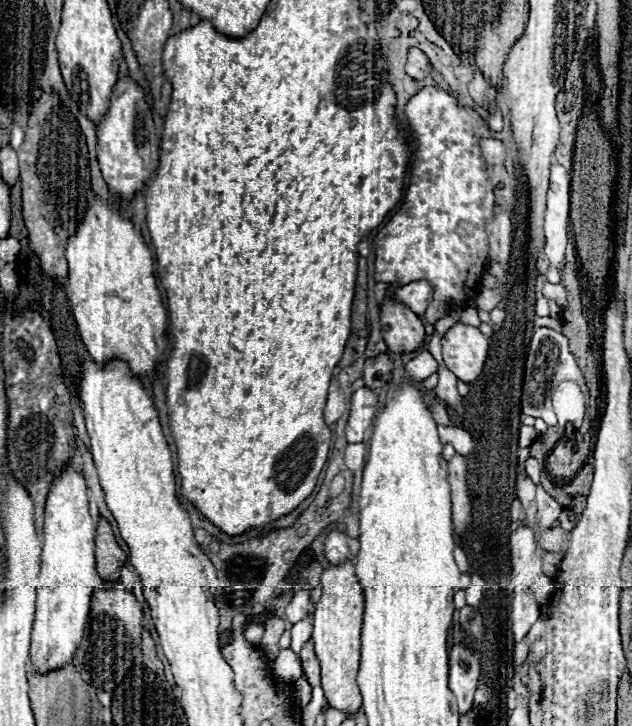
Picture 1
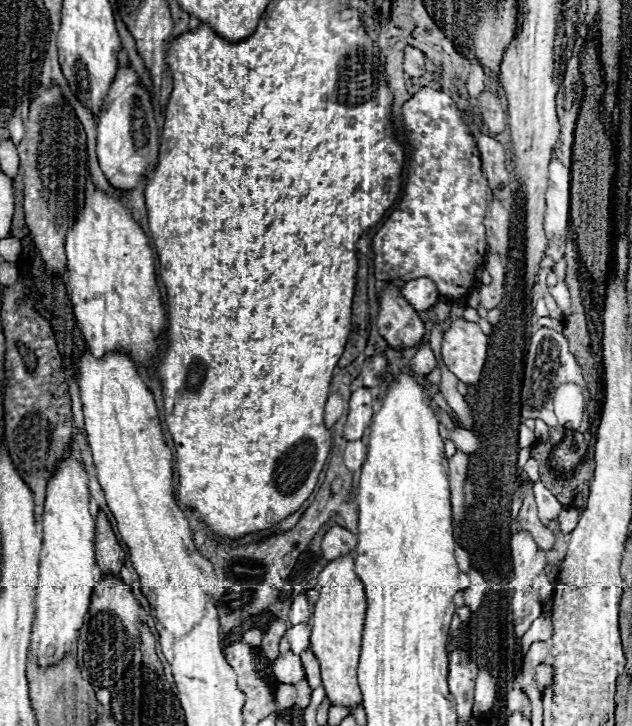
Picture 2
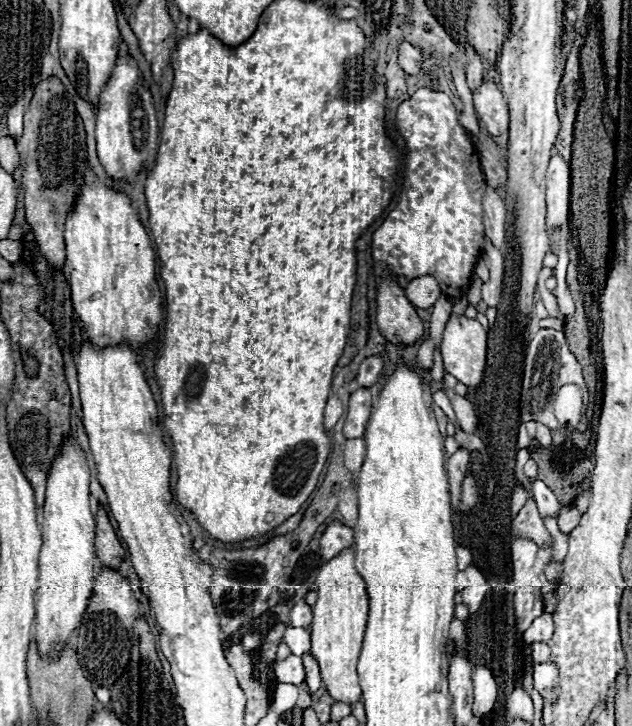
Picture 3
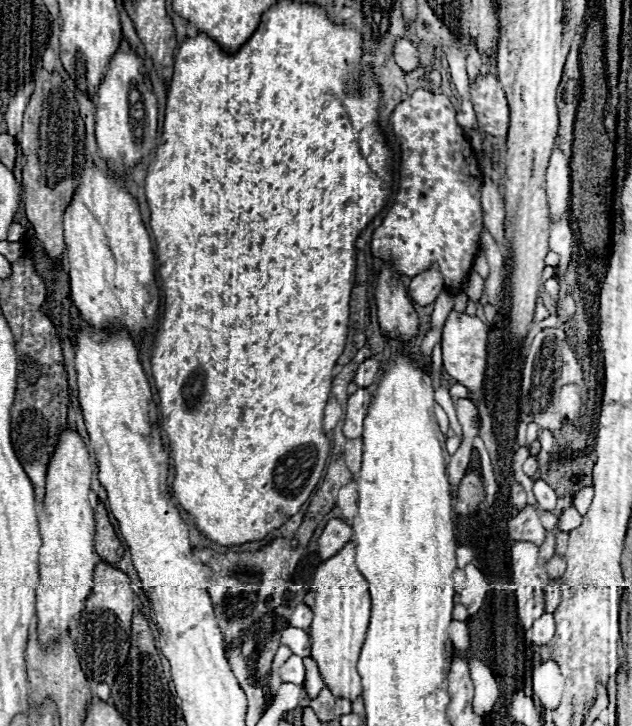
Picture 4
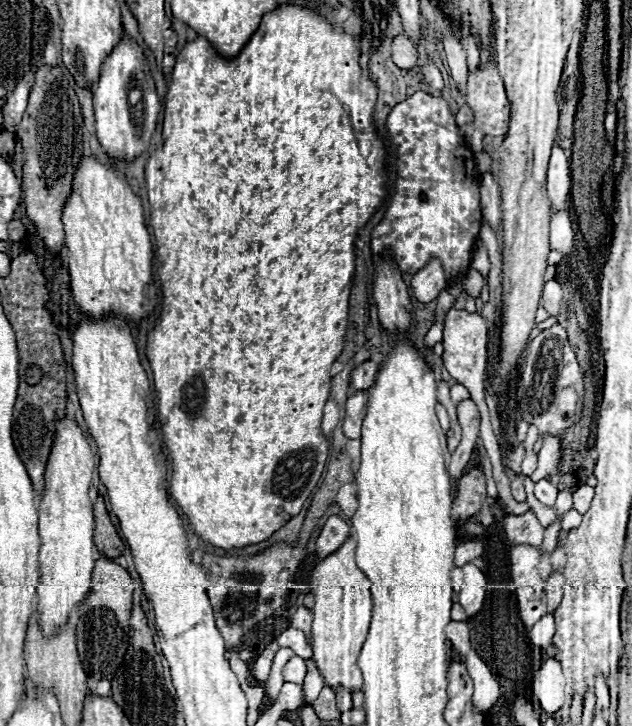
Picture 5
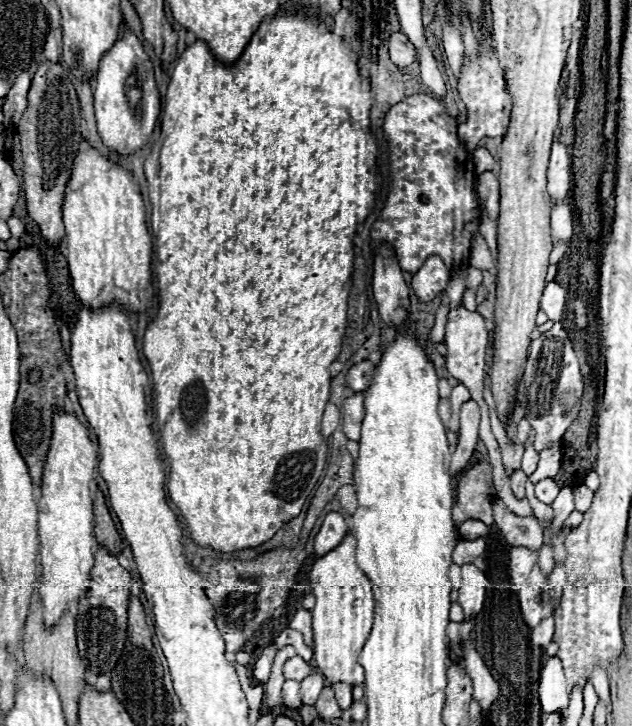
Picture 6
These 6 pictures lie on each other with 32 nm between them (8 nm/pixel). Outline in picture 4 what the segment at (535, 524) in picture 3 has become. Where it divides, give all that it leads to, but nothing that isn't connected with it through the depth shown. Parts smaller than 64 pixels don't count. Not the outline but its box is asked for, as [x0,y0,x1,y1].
[508,506,546,546]

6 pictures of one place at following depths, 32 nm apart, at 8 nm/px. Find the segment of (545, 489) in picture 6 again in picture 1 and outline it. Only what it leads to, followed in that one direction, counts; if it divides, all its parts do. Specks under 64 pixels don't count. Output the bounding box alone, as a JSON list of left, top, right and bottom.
[536,484,562,528]

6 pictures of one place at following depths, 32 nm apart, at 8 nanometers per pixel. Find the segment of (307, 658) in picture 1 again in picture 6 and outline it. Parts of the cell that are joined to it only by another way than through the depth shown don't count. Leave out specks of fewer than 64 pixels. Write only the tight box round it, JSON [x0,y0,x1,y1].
[300,674,324,706]

